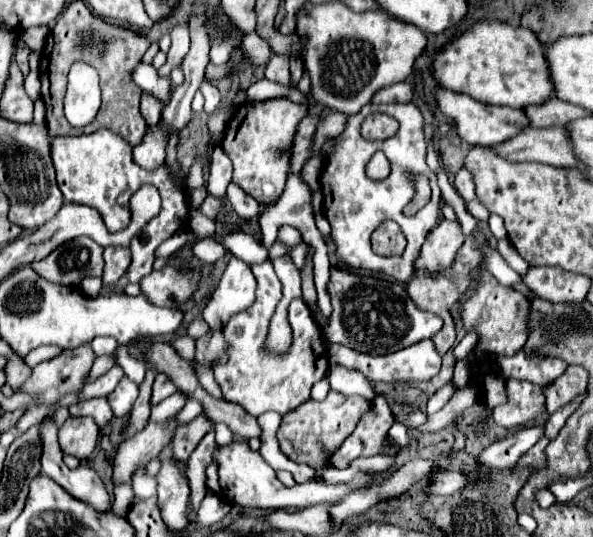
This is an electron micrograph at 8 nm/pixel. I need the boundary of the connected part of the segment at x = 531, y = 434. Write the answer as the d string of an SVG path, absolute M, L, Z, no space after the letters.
M544 427L518 429L514 435L498 439L488 449L484 449L484 453L478 457L478 463L500 471L512 469L518 463L520 455L524 455L536 441L540 441L542 435L544 435Z

